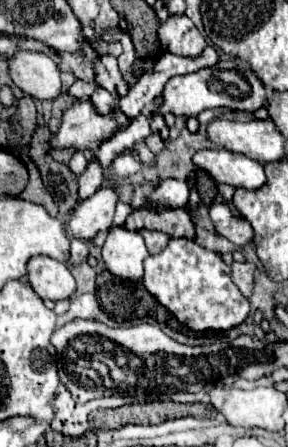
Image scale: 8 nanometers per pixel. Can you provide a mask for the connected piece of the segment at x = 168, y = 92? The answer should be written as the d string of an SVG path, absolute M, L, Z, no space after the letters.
M220 60L212 68L198 70L194 74L170 78L162 90L162 106L156 114L174 114L174 116L198 116L206 108L234 108L256 112L268 106L268 92L260 78L240 60Z

